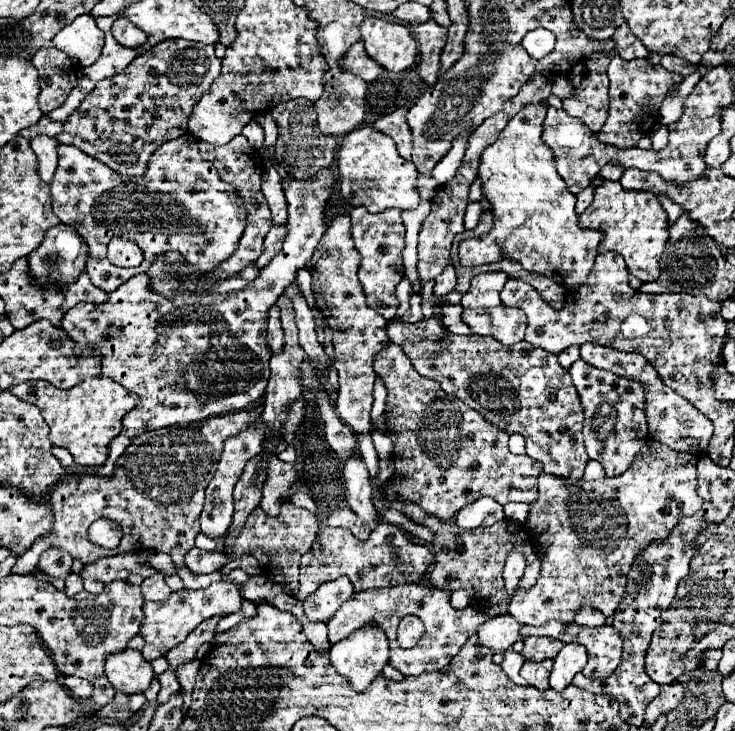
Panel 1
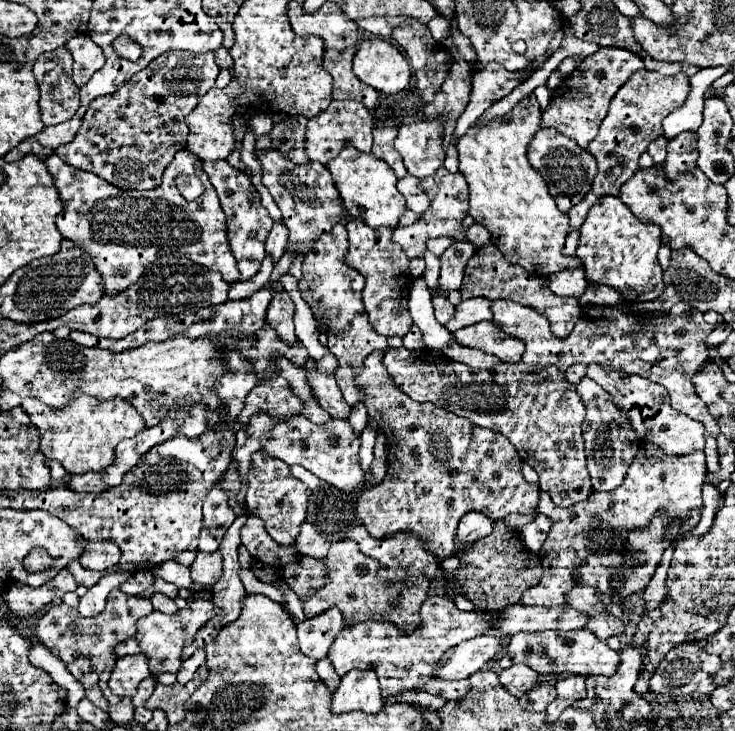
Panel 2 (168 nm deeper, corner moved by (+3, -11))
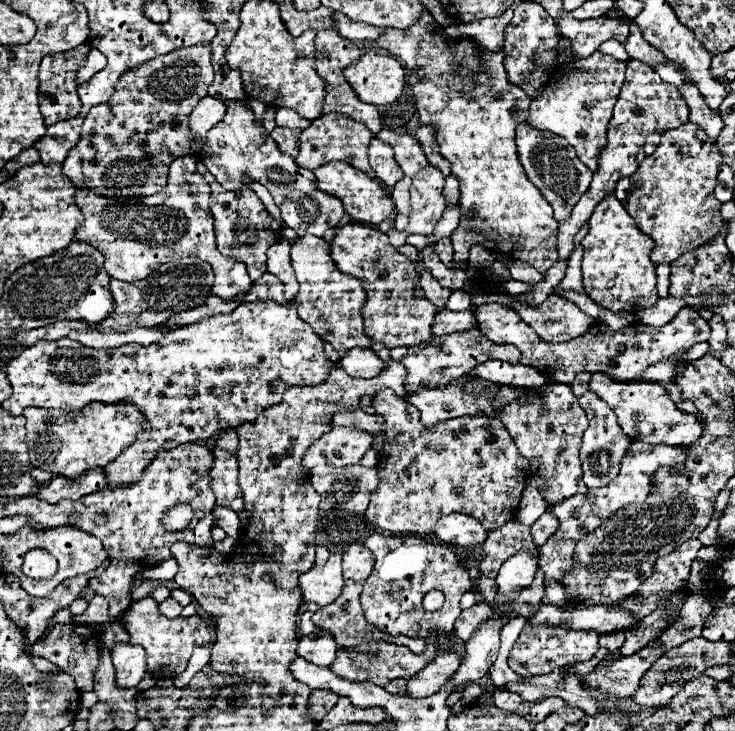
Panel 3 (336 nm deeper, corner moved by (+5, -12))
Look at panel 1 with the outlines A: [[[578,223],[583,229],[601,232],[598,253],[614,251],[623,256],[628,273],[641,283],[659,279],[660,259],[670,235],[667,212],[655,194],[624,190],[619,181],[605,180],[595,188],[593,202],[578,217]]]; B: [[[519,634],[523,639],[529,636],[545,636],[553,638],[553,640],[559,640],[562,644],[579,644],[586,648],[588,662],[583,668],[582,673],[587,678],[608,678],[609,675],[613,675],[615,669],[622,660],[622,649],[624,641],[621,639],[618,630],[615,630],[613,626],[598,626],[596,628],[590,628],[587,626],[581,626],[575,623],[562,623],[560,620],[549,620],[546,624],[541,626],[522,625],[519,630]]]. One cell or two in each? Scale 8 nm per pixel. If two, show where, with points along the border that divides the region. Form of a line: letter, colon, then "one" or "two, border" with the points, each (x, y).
A: one
B: one

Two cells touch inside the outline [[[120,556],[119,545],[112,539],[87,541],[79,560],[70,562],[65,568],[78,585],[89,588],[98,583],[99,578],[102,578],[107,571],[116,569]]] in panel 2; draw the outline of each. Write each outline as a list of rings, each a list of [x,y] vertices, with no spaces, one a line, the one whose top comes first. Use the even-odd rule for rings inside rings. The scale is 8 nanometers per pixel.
[[[112,539],[103,541],[87,541],[79,563],[85,569],[93,571],[112,571],[120,562],[121,551],[119,545]]]
[[[74,560],[70,562],[69,565],[65,567],[76,581],[78,585],[83,585],[84,587],[92,587],[95,583],[98,583],[99,578],[102,578],[107,573],[105,571],[93,571],[90,569],[85,569],[79,560]]]

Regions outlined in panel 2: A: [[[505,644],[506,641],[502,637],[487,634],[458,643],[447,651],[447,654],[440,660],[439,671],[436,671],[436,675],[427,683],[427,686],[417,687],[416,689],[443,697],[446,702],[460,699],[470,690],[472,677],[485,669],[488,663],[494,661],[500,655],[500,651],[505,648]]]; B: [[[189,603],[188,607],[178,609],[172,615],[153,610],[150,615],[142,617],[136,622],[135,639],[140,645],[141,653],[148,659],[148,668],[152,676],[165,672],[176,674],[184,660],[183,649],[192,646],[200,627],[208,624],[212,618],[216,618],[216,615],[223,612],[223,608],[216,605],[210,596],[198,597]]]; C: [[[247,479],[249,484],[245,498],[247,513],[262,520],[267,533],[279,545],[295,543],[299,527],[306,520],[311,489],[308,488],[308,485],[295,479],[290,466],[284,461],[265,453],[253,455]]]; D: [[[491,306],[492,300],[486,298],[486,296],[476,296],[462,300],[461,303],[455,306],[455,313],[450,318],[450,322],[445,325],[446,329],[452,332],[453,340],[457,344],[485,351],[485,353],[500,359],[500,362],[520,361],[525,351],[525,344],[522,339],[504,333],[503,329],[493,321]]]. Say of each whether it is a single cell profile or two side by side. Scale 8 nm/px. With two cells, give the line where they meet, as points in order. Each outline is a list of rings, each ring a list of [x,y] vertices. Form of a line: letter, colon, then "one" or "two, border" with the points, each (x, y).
A: two, border (434, 676), (447, 679), (462, 679), (466, 677), (471, 679)
B: one
C: one
D: two, border (492, 320), (472, 323), (452, 333)

